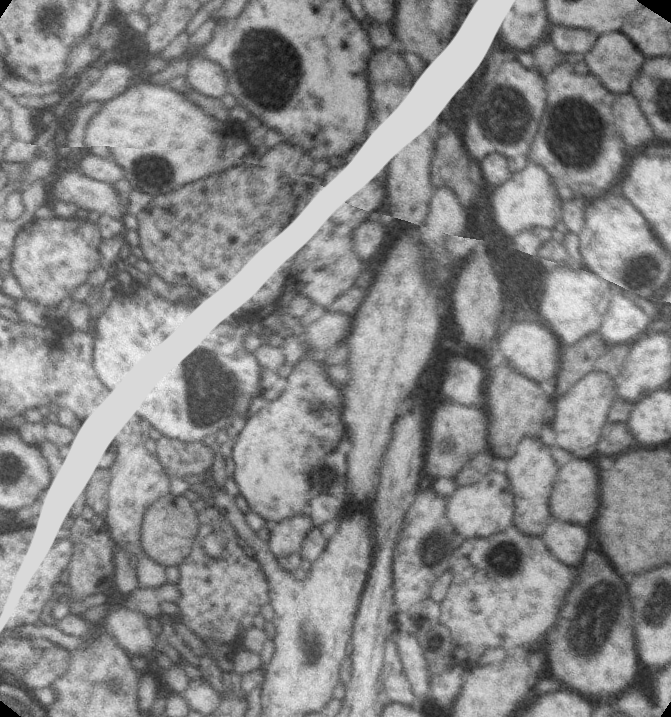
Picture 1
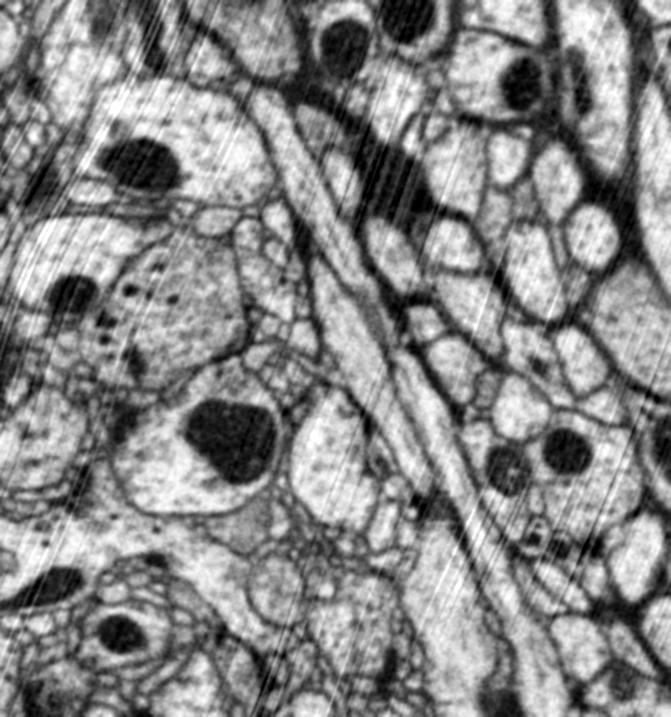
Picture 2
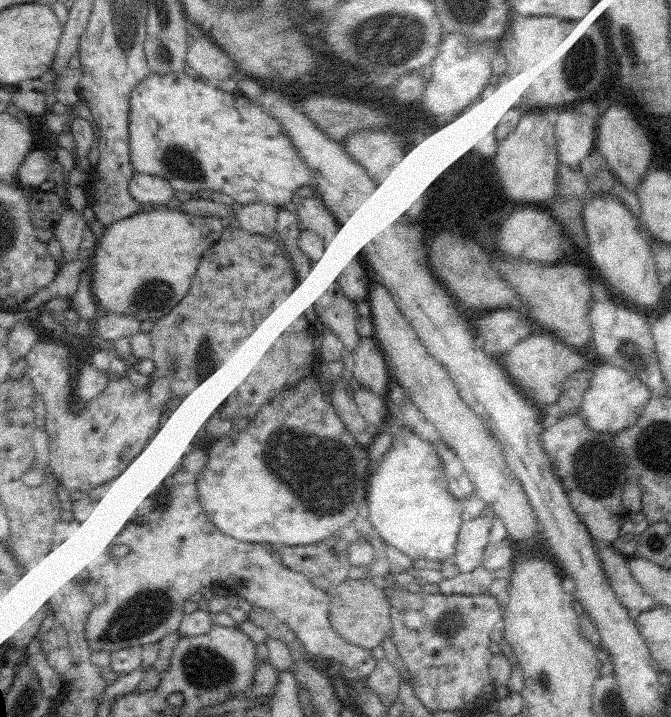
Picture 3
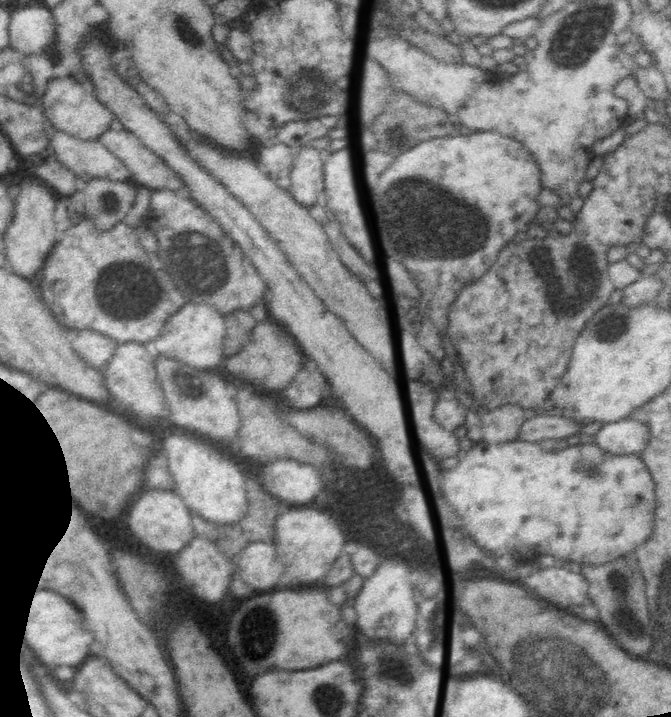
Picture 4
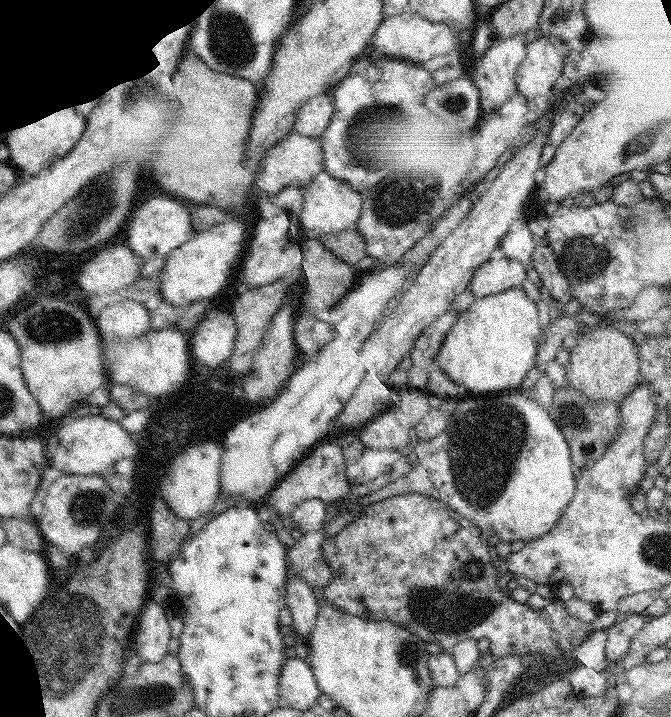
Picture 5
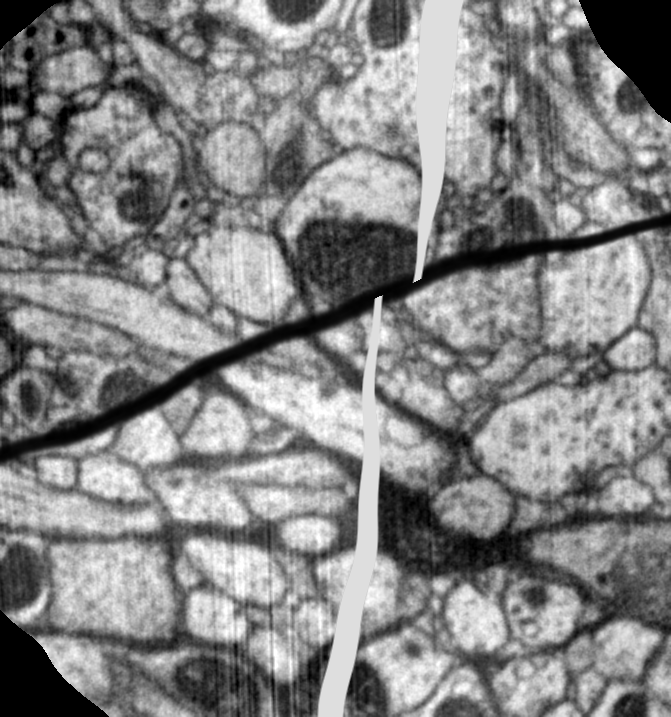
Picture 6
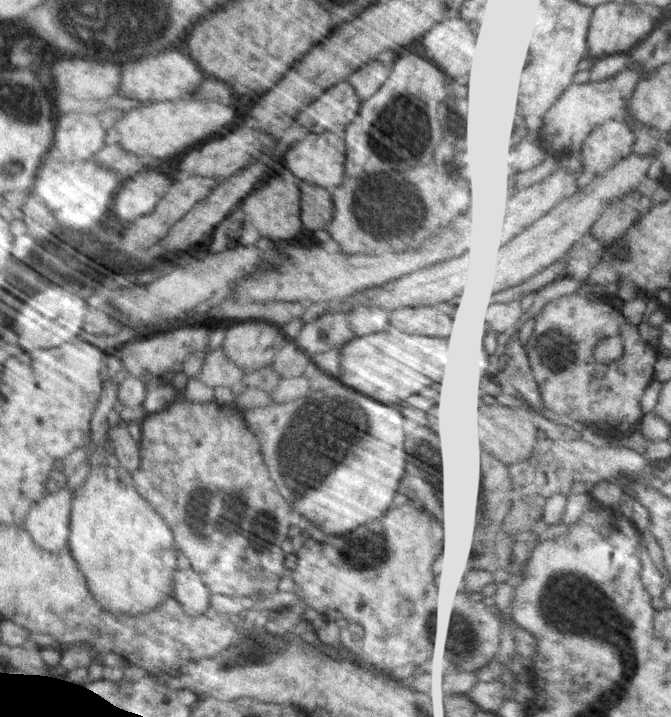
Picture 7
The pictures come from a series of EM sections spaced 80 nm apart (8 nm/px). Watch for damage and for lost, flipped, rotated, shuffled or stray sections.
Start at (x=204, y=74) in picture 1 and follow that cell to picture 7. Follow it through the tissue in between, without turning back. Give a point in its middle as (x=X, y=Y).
(x=48, y=522)

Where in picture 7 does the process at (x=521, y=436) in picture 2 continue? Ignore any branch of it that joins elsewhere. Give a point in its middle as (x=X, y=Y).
(x=319, y=159)

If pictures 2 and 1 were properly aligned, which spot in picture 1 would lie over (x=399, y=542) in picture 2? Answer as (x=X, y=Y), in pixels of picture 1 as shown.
(x=302, y=553)

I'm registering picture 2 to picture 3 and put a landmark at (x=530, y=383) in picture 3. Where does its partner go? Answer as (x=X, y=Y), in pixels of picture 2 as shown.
(x=447, y=377)

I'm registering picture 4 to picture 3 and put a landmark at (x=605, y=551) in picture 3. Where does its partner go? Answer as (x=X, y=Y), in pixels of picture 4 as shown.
(x=163, y=181)

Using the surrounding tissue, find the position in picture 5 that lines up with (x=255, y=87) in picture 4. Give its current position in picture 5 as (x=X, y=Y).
(x=582, y=217)

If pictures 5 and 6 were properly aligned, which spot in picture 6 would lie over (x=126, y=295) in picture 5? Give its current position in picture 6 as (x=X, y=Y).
(x=288, y=626)

